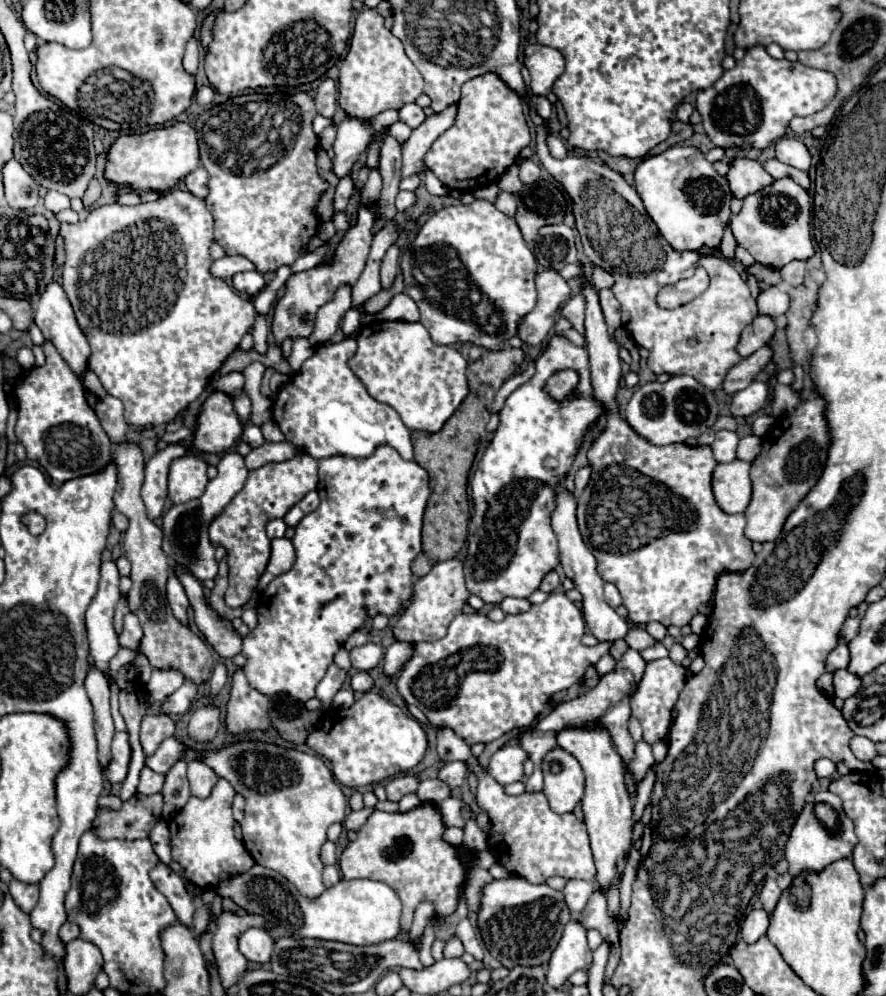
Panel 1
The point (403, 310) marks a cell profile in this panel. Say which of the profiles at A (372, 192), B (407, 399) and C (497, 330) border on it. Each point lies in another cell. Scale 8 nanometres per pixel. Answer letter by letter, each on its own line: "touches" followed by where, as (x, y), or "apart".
A: apart
B: touches (390, 320)
C: touches (414, 303)

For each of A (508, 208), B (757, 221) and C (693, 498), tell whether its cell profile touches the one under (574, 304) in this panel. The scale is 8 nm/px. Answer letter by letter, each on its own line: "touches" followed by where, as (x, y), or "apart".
A: apart
B: apart
C: touches (584, 312)

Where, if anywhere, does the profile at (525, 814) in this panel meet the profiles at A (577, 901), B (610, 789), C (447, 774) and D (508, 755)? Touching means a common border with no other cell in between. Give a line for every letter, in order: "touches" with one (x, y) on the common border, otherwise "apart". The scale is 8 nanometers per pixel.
A: touches (581, 879)
B: touches (591, 850)
C: touches (458, 760)
D: touches (494, 778)

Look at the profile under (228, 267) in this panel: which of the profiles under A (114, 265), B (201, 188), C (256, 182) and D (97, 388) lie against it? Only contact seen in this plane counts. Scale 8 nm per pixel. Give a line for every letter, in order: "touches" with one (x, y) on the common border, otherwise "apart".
A: touches (212, 273)
B: apart
C: touches (244, 257)
D: apart

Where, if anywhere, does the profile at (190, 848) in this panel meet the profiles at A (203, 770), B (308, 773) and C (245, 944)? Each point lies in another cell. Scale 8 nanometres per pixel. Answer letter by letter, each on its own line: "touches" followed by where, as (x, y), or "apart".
A: touches (208, 794)
B: touches (247, 852)
C: apart

